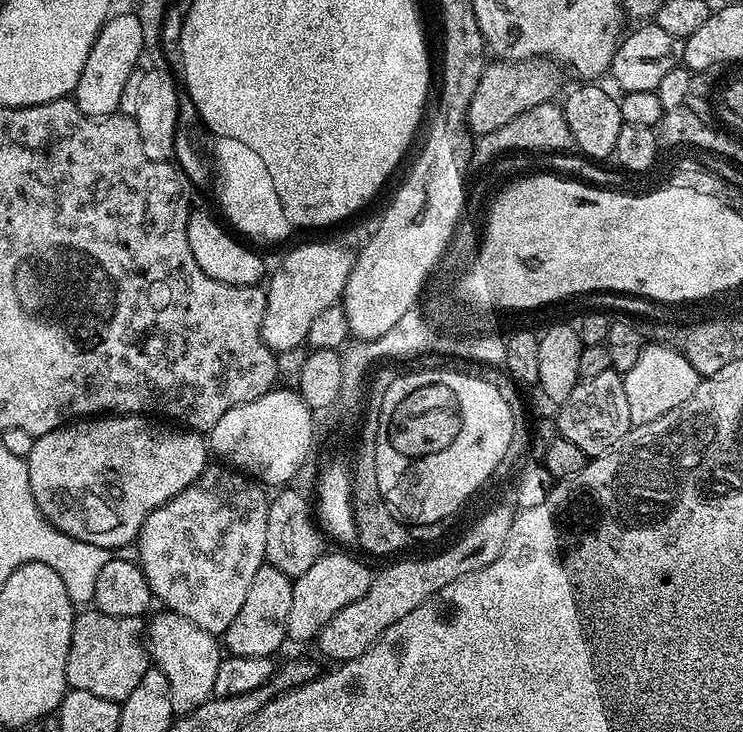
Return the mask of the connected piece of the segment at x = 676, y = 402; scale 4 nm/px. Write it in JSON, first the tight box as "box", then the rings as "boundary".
{"box":[623,343,702,425],"boundary":[[[650,343],[641,347],[634,366],[630,366],[630,370],[623,373],[623,378],[633,425],[654,422],[654,418],[670,414],[674,406],[682,406],[682,402],[686,402],[686,398],[694,394],[702,379],[678,350]]]}

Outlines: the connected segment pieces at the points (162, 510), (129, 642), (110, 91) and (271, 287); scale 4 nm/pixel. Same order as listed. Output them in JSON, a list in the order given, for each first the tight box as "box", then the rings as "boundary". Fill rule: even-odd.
[{"box":[135,466,270,637],"boundary":[[[209,466],[189,488],[182,490],[170,502],[158,506],[142,522],[140,535],[135,547],[140,547],[138,563],[144,572],[153,597],[160,600],[169,612],[177,612],[182,618],[190,618],[194,626],[202,626],[214,637],[223,637],[224,632],[234,622],[254,574],[265,567],[266,561],[266,514],[270,499],[257,481],[233,470],[228,466]]]},{"box":[66,610,150,702],"boundary":[[[95,610],[81,611],[72,623],[70,654],[66,658],[69,689],[86,690],[86,694],[117,702],[125,700],[150,667],[148,649],[142,639],[145,632],[145,621],[138,616],[114,618]]]},{"box":[74,11,144,120],"boundary":[[[135,11],[118,12],[109,15],[94,46],[90,46],[90,54],[86,54],[86,66],[82,66],[82,78],[78,78],[74,93],[78,110],[82,110],[82,114],[93,116],[95,120],[119,113],[122,90],[125,89],[131,72],[138,68],[138,62],[144,56],[142,22],[138,22]]]},{"box":[262,244,353,354],"boundary":[[[300,244],[293,252],[284,256],[280,269],[269,275],[266,280],[266,314],[262,318],[262,338],[266,346],[277,354],[292,352],[299,344],[303,345],[308,339],[310,325],[321,310],[326,306],[337,303],[344,295],[346,278],[352,269],[353,253],[347,252],[340,244]]]}]

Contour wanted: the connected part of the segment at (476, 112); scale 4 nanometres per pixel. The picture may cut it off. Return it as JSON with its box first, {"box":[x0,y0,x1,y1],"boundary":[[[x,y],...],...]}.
{"box":[468,59,560,137],"boundary":[[[551,59],[492,63],[485,67],[478,82],[478,90],[474,90],[474,98],[470,98],[468,130],[477,137],[506,126],[512,118],[518,117],[518,114],[530,110],[531,107],[551,101],[560,88],[560,76],[556,73],[557,65]]]}

